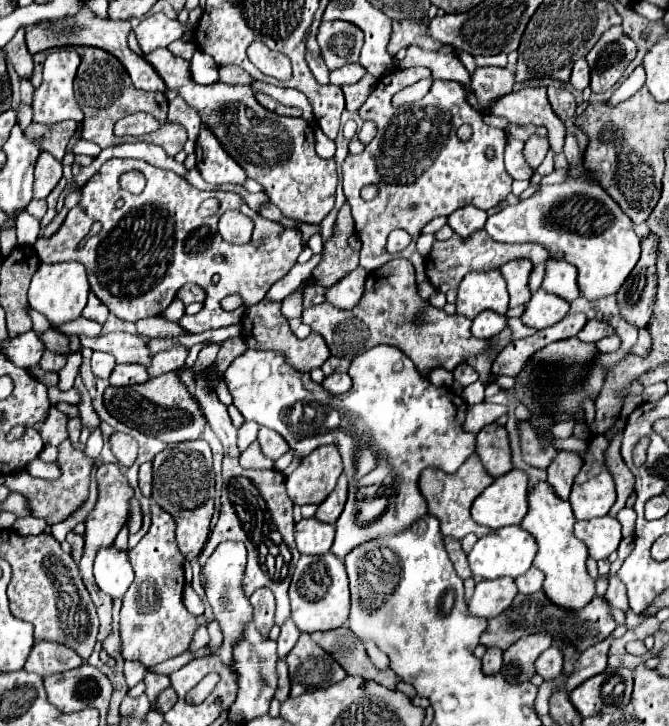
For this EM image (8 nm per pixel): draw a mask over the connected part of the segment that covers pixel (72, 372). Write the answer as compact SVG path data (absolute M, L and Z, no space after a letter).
M81 346L80 350L71 353L67 358L67 363L64 368L62 368L60 372L58 372L59 383L57 387L61 391L67 391L73 387L75 378L82 363L82 350L83 347Z

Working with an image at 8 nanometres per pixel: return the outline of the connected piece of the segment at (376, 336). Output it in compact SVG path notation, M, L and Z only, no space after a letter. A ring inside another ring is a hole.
M394 258L382 268L368 274L366 292L358 306L350 310L340 310L328 302L312 306L302 312L302 322L318 332L332 356L354 360L358 354L386 344L402 350L418 368L422 376L432 368L452 370L470 354L480 354L488 348L486 340L474 338L470 334L470 320L464 316L448 316L444 310L432 308L426 300L418 296L414 266L404 258Z

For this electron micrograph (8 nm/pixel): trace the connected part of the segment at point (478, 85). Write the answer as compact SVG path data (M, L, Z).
M476 68L472 76L472 90L482 108L488 108L498 96L510 94L512 86L514 72L508 68Z

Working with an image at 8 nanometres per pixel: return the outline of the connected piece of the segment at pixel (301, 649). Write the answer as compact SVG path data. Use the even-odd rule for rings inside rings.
M300 634L300 640L288 652L286 662L290 668L292 698L310 690L326 688L346 678L342 666L338 666L338 662L332 656L328 656L318 644L314 644L310 634Z

